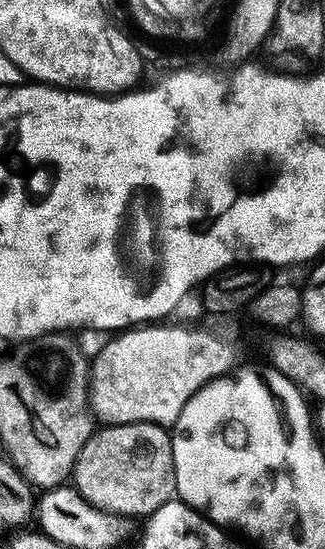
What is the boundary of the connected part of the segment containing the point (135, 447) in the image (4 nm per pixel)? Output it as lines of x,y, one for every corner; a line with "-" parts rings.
133,422
132,424
116,424
115,426
103,425
98,429
95,429
91,433
90,439
84,444
84,448
80,448
80,456
74,465
72,485
78,493
83,494
94,506
98,506
102,510
112,510
115,514
123,516
135,516
134,514
143,514
143,516
152,515
156,512
156,508
160,508
160,504
166,504
176,498
178,492
176,488
176,468
172,460
171,431
167,427
157,426
155,422

